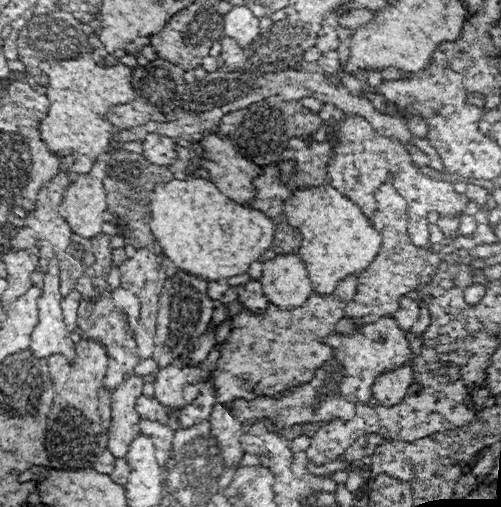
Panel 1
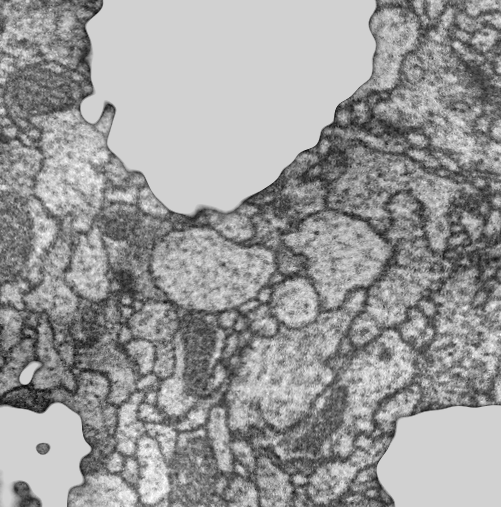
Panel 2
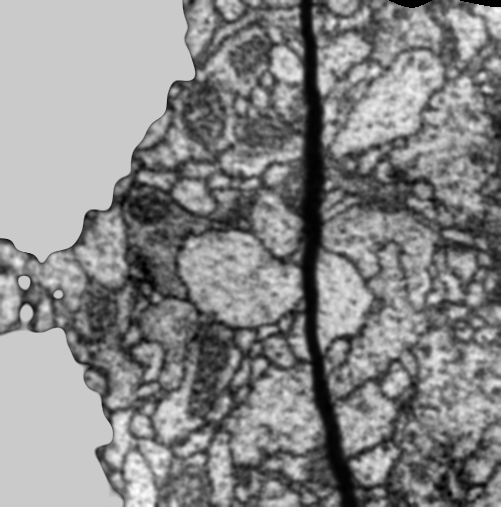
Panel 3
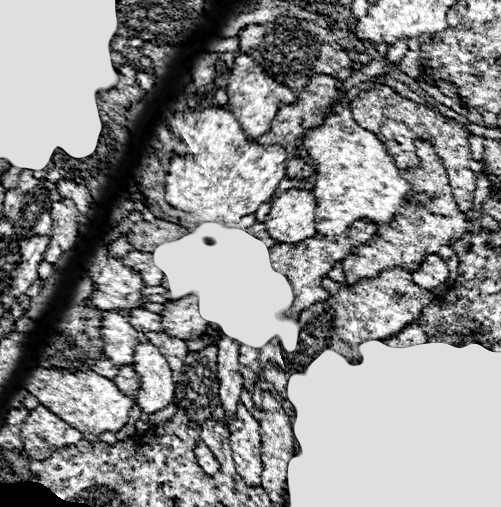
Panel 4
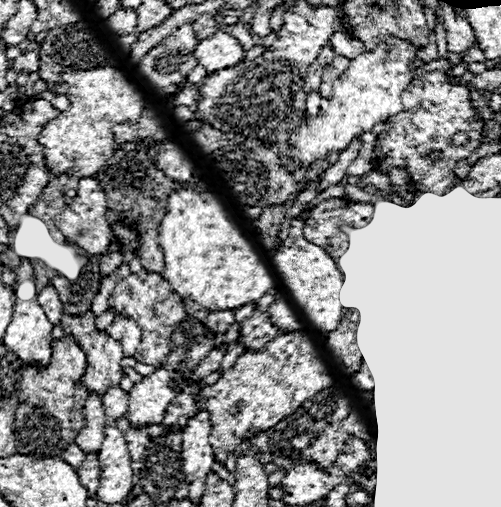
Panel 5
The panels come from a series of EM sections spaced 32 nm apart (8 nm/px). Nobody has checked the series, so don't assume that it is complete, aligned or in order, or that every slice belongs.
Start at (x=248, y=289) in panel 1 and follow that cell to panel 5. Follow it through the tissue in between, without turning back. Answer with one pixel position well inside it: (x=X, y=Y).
(x=255, y=331)

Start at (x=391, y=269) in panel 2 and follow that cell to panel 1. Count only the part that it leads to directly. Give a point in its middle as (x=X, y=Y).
(x=402, y=265)

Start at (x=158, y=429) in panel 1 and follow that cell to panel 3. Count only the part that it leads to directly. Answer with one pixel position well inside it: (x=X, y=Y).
(x=159, y=456)

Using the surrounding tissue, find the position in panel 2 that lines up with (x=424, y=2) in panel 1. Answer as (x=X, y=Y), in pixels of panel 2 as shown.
(x=389, y=18)

